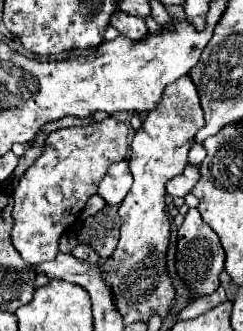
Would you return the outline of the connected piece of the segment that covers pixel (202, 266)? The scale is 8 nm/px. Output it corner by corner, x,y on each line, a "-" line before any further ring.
189,209
183,225
179,227
179,243
177,243
177,273
183,277
187,285
195,291
195,295
209,295
219,287
219,273
223,271
225,253
217,233
201,219
197,209

